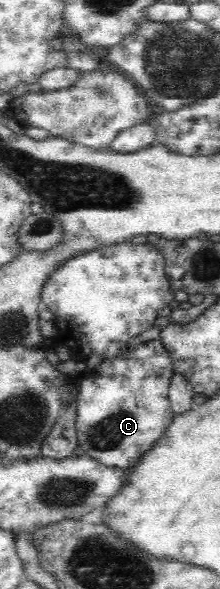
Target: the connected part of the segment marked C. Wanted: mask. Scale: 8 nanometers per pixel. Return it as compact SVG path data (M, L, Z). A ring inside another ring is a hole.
M160 339L150 340L127 351L117 359L105 359L93 371L86 371L79 377L80 389L75 399L75 431L78 448L85 455L102 463L105 467L127 469L138 461L139 454L150 448L160 437L174 416L168 402L168 385L174 374L172 361Z

